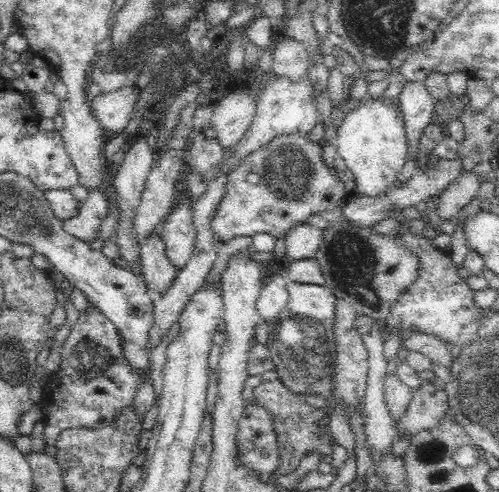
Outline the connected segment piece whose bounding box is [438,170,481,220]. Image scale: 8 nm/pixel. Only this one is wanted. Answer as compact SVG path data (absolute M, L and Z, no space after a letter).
M462 170L461 174L446 187L438 201L438 216L441 220L453 219L461 208L476 198L480 183L479 176L473 170Z

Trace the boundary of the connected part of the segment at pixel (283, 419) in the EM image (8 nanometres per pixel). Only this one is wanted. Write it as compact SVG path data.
M279 379L263 381L259 386L253 387L251 392L256 404L265 408L273 417L274 432L277 433L277 445L281 457L278 460L276 472L283 475L294 472L298 468L300 460L304 458L304 454L308 454L308 452L331 456L333 446L330 445L328 437L316 435L318 424L322 424L322 422L328 424L328 419L324 419L328 416L326 410L320 411L308 406L301 395L292 392Z

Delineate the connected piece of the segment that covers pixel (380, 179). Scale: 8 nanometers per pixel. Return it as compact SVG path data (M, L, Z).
M364 100L360 108L352 110L350 114L342 120L341 126L337 129L337 152L344 159L346 168L350 169L354 179L350 184L354 194L363 194L364 197L382 197L386 196L392 189L396 188L394 182L397 180L398 172L404 168L407 158L407 134L405 131L405 122L400 112L392 108L392 102L382 102L382 100Z

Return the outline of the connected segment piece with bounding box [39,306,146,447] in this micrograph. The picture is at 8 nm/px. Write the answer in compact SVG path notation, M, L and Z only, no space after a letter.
M94 306L80 313L60 351L60 368L43 381L43 398L39 402L46 408L42 414L44 442L55 446L61 432L69 428L98 428L98 420L114 420L118 408L126 408L136 398L138 385L146 373L134 370L126 360L121 347L121 333L112 322Z

